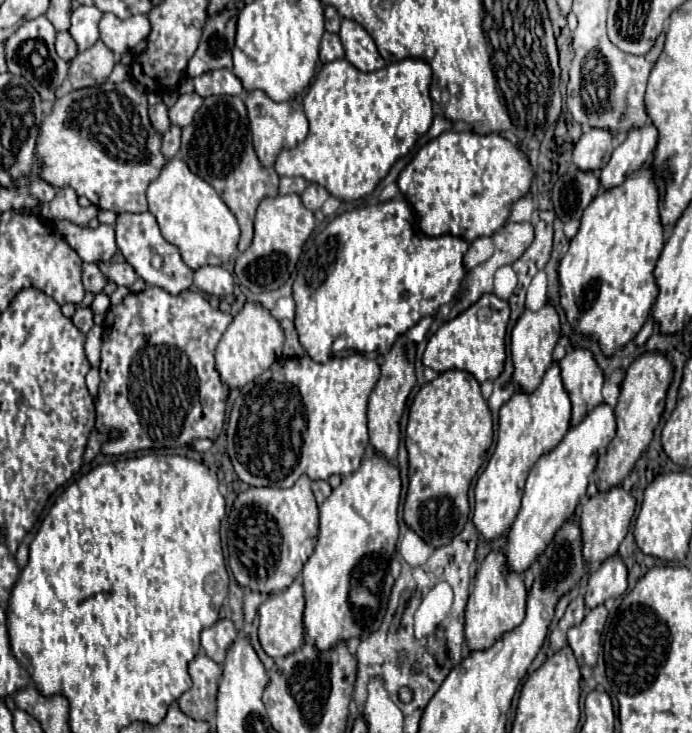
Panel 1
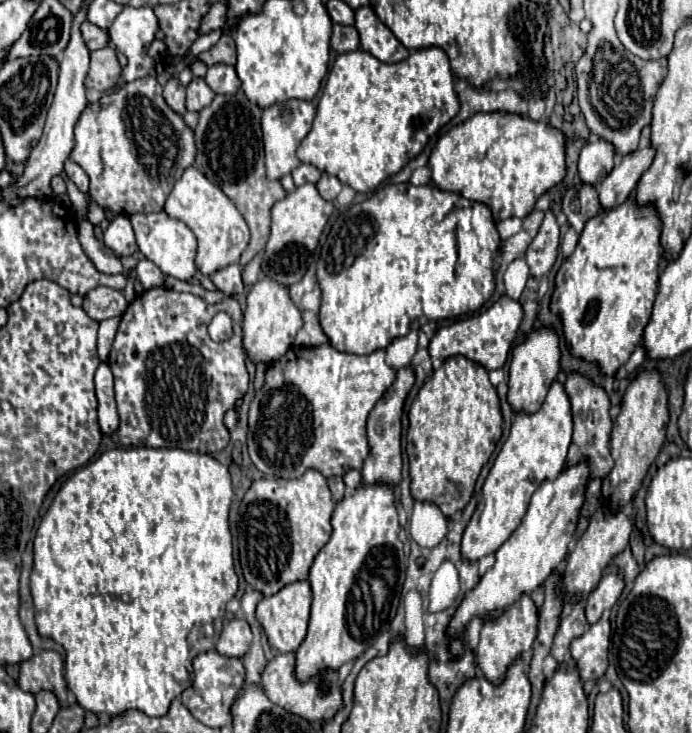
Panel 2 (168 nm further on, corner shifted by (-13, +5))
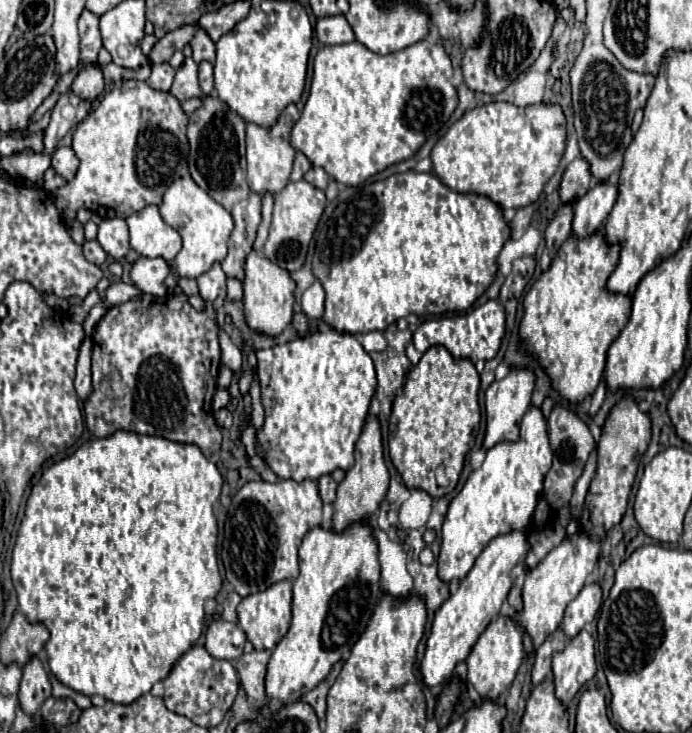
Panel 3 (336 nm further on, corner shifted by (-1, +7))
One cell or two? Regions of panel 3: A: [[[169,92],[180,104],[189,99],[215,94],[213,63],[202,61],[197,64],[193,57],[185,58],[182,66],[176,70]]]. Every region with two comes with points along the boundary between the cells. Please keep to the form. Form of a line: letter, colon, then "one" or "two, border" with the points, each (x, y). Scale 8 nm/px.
A: two, border (199, 64), (197, 78), (199, 88), (203, 94)

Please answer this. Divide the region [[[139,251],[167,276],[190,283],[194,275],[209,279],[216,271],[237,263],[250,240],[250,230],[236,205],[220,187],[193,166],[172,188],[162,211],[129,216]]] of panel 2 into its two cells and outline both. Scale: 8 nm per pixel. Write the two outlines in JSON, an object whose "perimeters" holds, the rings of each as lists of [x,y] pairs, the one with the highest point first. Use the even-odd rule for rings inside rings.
{"perimeters":[[[[193,166],[186,169],[172,188],[163,211],[170,217],[182,221],[194,233],[197,251],[194,263],[198,275],[209,279],[216,271],[237,263],[250,240],[250,230],[236,205],[226,197],[220,187],[211,183],[201,171]]],[[[157,211],[155,213],[135,213],[129,216],[132,222],[136,242],[139,251],[145,256],[146,259],[155,263],[160,268],[160,271],[167,276],[174,277],[182,282],[190,283],[194,280],[194,275],[197,277],[198,272],[194,258],[196,258],[197,240],[182,221],[173,219],[166,213],[166,211]]]]}

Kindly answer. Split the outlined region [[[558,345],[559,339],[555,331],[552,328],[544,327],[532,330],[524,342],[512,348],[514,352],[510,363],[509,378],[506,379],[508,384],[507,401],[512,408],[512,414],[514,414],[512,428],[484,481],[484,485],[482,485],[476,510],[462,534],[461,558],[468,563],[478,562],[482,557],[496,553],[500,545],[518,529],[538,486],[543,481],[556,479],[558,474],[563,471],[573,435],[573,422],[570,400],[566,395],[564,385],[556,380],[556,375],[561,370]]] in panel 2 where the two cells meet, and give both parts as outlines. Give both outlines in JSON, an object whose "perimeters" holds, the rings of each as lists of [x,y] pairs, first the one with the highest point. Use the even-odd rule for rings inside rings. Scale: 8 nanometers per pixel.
{"perimeters":[[[[538,328],[532,330],[520,345],[515,345],[512,350],[513,357],[510,363],[509,378],[507,378],[507,401],[512,408],[512,414],[527,413],[531,415],[540,410],[544,403],[550,386],[557,379],[560,369],[559,339],[551,328]]],[[[557,380],[550,386],[540,410],[531,415],[513,416],[510,434],[490,469],[481,496],[462,534],[461,558],[468,563],[496,553],[500,545],[518,529],[528,511],[533,493],[543,481],[551,481],[563,471],[573,435],[570,400]]]]}

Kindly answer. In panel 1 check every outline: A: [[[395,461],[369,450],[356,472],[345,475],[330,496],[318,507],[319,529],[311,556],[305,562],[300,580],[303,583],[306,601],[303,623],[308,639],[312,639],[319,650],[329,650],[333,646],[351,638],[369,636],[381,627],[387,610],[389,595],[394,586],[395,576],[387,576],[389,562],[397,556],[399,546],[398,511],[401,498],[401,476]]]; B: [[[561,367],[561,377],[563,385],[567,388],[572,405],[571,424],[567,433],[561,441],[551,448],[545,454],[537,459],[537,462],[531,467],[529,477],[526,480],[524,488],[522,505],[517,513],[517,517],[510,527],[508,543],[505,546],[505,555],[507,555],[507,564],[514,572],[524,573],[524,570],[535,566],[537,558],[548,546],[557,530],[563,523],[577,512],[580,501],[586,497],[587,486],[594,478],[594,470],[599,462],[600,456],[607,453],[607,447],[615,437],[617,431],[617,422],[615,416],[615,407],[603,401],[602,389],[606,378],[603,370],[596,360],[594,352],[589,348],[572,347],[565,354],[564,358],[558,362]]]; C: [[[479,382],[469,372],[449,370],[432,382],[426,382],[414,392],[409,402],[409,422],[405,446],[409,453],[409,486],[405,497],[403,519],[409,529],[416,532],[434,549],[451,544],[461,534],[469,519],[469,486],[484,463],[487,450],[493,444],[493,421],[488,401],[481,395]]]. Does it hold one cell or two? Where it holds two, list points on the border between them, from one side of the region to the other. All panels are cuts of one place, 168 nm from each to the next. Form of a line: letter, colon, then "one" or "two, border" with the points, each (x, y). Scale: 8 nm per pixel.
A: one
B: two, border (604, 401), (599, 403), (581, 421), (572, 425)
C: one

